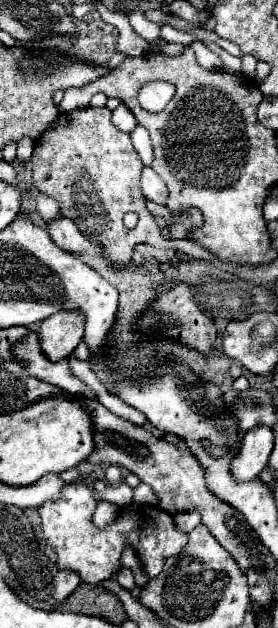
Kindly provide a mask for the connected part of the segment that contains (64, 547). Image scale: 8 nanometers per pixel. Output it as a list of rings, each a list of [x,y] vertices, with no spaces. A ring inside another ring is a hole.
[[[70,483],[64,487],[64,493],[54,503],[44,503],[40,507],[42,533],[48,545],[58,553],[58,567],[76,571],[86,583],[100,583],[112,575],[114,569],[120,569],[120,555],[126,545],[134,547],[142,557],[148,577],[156,577],[162,571],[164,559],[176,555],[186,545],[186,533],[176,531],[172,515],[154,507],[154,505],[136,505],[124,507],[118,513],[118,519],[106,529],[98,529],[92,523],[92,513],[96,509],[96,497],[82,483]]]

